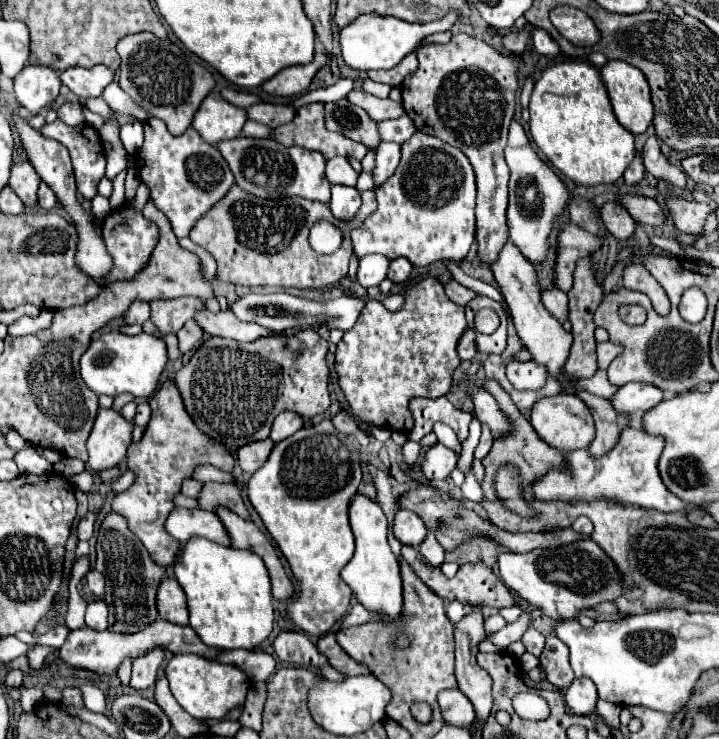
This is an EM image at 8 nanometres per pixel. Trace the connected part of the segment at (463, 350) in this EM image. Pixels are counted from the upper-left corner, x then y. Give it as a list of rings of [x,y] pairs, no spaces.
[[[467,330],[461,340],[459,340],[459,346],[457,346],[457,352],[459,352],[459,358],[461,360],[473,360],[475,354],[477,354],[477,346],[475,346],[475,330]]]

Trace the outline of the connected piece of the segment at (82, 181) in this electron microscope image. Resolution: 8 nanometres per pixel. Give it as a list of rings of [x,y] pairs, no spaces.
[[[55,120],[53,124],[45,124],[39,130],[45,138],[53,138],[61,142],[71,156],[75,178],[77,178],[77,192],[91,200],[97,194],[97,184],[105,176],[105,154],[103,144],[99,138],[83,136],[79,130]]]

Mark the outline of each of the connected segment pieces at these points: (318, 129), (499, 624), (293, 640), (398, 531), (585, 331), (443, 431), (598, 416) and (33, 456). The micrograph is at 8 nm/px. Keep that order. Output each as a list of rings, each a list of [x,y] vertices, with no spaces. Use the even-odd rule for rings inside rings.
[[[321,102],[299,108],[289,124],[275,130],[273,138],[285,146],[303,146],[309,150],[317,150],[325,158],[343,156],[343,158],[357,158],[361,162],[363,156],[367,154],[367,148],[363,144],[357,144],[325,128]]]
[[[495,614],[495,616],[489,616],[487,620],[485,620],[485,632],[491,636],[491,634],[495,634],[497,630],[501,630],[503,626],[505,626],[507,622],[503,620],[503,616],[501,614]]]
[[[281,632],[273,642],[275,654],[281,662],[293,664],[309,664],[309,668],[317,668],[319,664],[327,664],[327,658],[315,648],[313,642],[303,632]]]
[[[399,510],[397,516],[395,516],[395,522],[393,522],[393,534],[397,536],[397,540],[401,544],[407,544],[407,546],[419,546],[421,540],[425,540],[427,536],[427,528],[425,524],[421,522],[421,518],[409,510]]]
[[[581,258],[577,262],[577,268],[575,268],[575,284],[567,292],[567,296],[569,296],[569,322],[573,326],[573,330],[571,330],[571,334],[573,334],[573,346],[571,346],[571,354],[569,354],[567,362],[565,362],[563,374],[569,380],[571,378],[589,378],[597,370],[597,362],[595,362],[595,336],[593,336],[593,330],[595,330],[593,312],[597,310],[597,306],[601,304],[601,300],[605,296],[603,294],[603,286],[593,280],[591,258]]]
[[[437,422],[435,428],[433,428],[433,432],[437,434],[437,438],[439,438],[441,444],[445,444],[445,446],[451,448],[451,450],[455,450],[455,454],[459,456],[459,452],[461,452],[461,442],[457,440],[457,434],[455,434],[447,424]]]
[[[579,392],[577,396],[589,406],[597,428],[597,436],[589,446],[589,452],[593,452],[593,456],[603,456],[613,448],[613,444],[617,444],[617,436],[621,432],[617,426],[617,412],[613,412],[613,404],[607,398],[599,398],[589,392]]]
[[[33,448],[17,452],[13,460],[21,474],[49,474],[49,472],[53,472],[53,466],[45,458],[41,458]]]

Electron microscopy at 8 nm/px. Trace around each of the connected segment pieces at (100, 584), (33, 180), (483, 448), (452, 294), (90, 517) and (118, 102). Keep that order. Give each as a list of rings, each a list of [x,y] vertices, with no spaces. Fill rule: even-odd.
[[[91,568],[91,570],[85,574],[85,580],[87,580],[89,590],[91,590],[95,596],[103,596],[103,592],[105,592],[105,578],[101,576],[101,572],[97,572],[95,568]]]
[[[23,160],[23,162],[17,162],[11,166],[9,186],[23,200],[25,206],[37,204],[37,186],[39,184],[41,184],[41,178],[37,176],[37,172],[29,160]]]
[[[483,424],[483,434],[481,434],[481,440],[479,440],[479,446],[475,450],[475,458],[485,458],[491,450],[491,444],[493,444],[493,434],[489,432],[489,426]]]
[[[451,276],[451,278],[447,280],[447,284],[445,284],[445,294],[447,294],[455,304],[459,304],[459,306],[465,306],[469,300],[473,300],[473,298],[477,296],[477,292],[461,286],[453,276]]]
[[[89,512],[85,518],[79,520],[79,524],[77,524],[77,538],[79,538],[79,540],[89,540],[89,538],[91,538],[95,520],[97,520],[97,514],[91,514],[91,512]]]
[[[117,82],[109,84],[109,88],[105,88],[103,92],[103,100],[109,104],[109,108],[113,112],[137,118],[137,120],[147,120],[149,112],[145,112],[145,108],[141,108],[139,104],[133,104],[133,100],[129,100],[129,96],[119,88]]]

